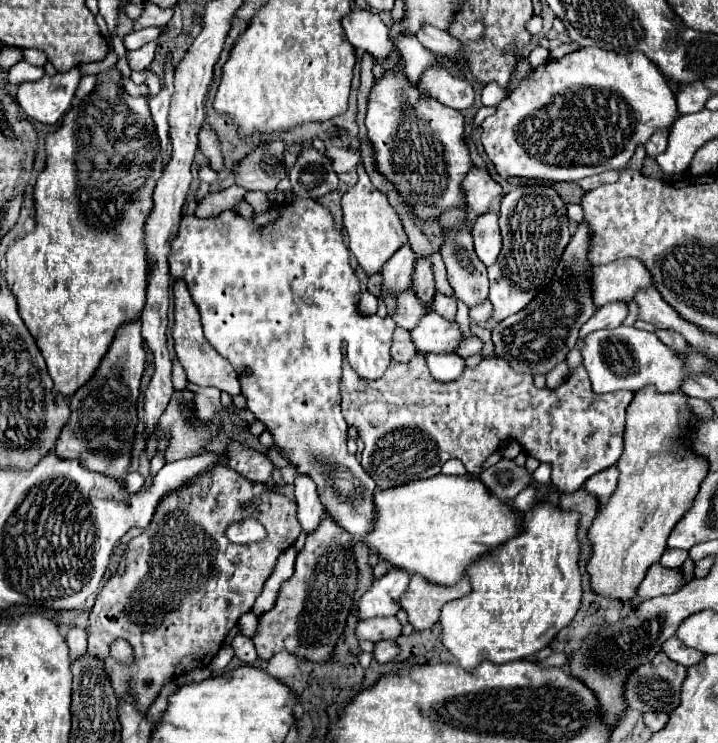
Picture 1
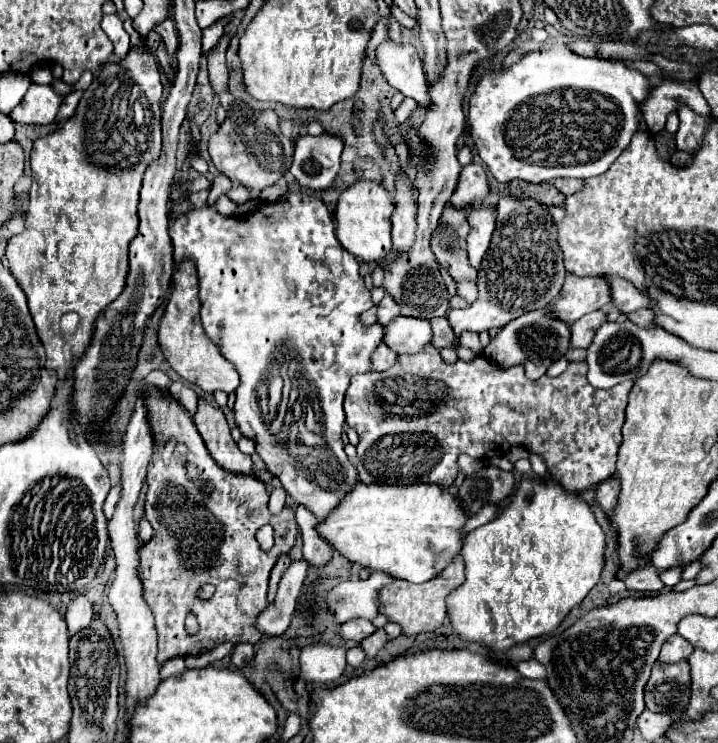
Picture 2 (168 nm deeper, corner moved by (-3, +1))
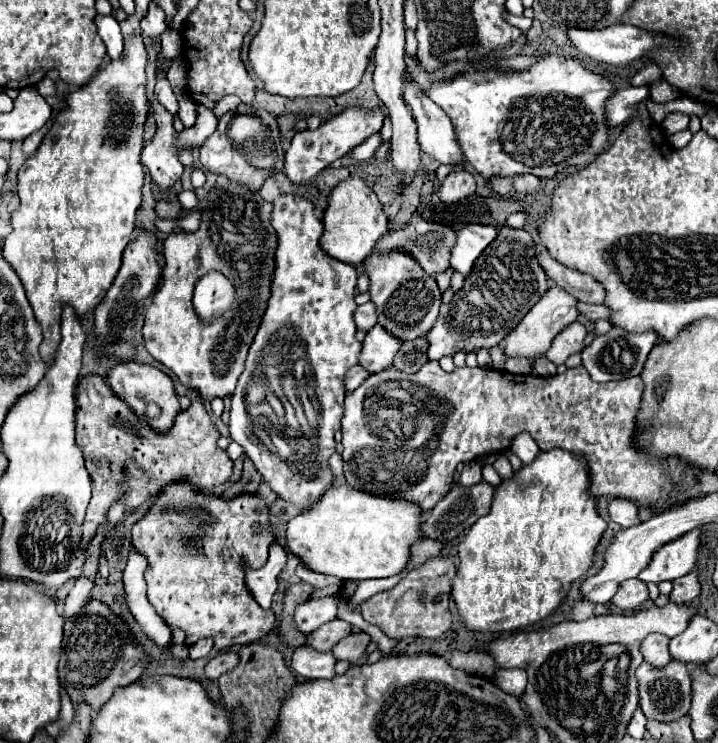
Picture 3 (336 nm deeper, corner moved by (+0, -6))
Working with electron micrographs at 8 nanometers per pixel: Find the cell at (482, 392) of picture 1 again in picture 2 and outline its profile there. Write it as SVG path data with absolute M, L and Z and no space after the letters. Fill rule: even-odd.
M426 347L420 353L399 355L398 365L394 369L352 377L350 387L346 391L344 409L346 409L346 423L360 435L356 469L362 483L380 483L380 485L440 483L444 487L450 487L456 479L456 459L460 453L484 461L506 455L514 445L524 445L530 453L544 459L548 473L554 477L556 483L560 483L570 493L582 493L592 485L598 485L600 481L614 475L616 453L622 443L624 409L632 385L634 381L624 381L620 385L614 385L612 389L592 389L592 385L588 385L586 381L584 361L570 363L568 369L558 377L544 375L538 381L530 381L524 375L522 365L500 367L488 361L484 355L476 357L470 363L456 361L452 365L446 365L440 359L438 349ZM404 373L412 373L428 381L420 381L414 377L408 383ZM386 379L392 381L376 389L376 383L382 383ZM436 381L442 381L442 395L444 395L442 399ZM376 393L380 393L380 399L376 397ZM424 413L428 413L428 417L424 417Z

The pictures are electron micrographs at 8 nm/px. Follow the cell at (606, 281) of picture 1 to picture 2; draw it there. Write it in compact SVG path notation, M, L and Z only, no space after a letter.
M566 273L560 299L554 301L552 313L562 321L574 323L608 303L612 303L612 289L604 277L576 277Z

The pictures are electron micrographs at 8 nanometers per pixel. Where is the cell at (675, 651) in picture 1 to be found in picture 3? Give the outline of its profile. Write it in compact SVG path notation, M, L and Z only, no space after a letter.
M651 634L641 642L641 654L645 658L645 662L649 662L651 666L665 666L671 660L669 654L669 638L661 636L661 634Z

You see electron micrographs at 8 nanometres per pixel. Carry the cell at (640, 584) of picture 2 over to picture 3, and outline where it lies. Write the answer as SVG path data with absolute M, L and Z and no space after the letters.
M631 578L631 580L621 582L617 594L611 598L611 602L621 610L635 610L645 600L649 600L649 592L647 592L645 582L641 582L639 578Z

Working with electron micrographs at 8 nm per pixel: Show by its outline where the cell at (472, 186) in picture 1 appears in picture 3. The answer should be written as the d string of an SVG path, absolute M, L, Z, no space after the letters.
M463 168L451 172L435 190L439 200L447 202L447 204L459 202L459 200L471 196L473 192L475 192L475 178Z

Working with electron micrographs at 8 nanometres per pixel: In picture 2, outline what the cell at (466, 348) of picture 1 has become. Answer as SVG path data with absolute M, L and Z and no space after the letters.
M434 317L432 319L432 331L434 331L434 337L432 337L432 345L436 349L442 349L442 347L458 347L458 341L456 341L456 335L448 323L446 317Z

